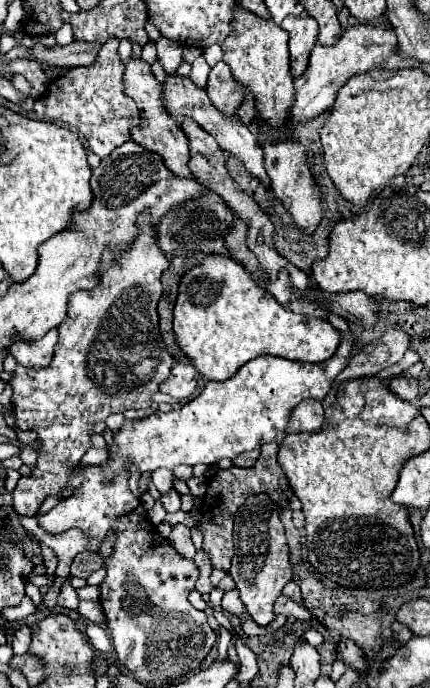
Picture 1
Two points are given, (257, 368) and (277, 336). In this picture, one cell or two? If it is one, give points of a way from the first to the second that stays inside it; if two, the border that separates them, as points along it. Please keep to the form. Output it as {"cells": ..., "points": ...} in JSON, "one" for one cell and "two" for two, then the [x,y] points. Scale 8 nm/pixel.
{"cells":"two","points":[[220,382],[234,377],[235,373],[238,373],[238,370],[243,365],[263,355],[283,357],[283,359],[291,361],[308,363]]}

